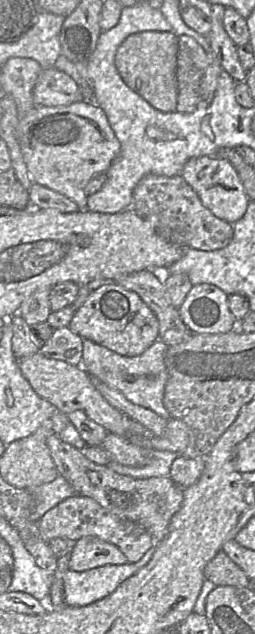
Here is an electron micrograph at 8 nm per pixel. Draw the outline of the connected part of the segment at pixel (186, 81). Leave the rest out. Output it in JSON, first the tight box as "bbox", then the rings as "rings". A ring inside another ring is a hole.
{"bbox":[176,36,223,113],"rings":[[[178,36],[176,77],[178,98],[176,112],[193,113],[210,106],[223,69],[213,51],[206,52],[193,38]]]}

